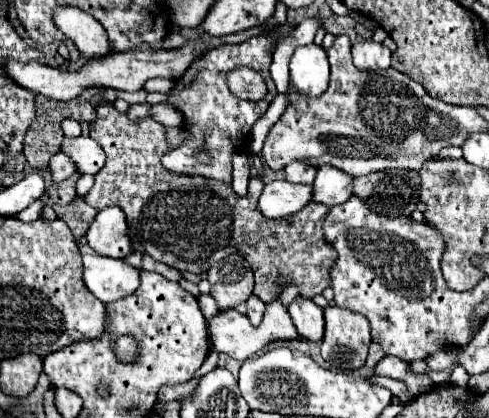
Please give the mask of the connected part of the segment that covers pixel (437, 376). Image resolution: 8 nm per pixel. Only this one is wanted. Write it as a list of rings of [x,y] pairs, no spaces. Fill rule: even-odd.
[[[453,363],[453,367],[449,367],[449,369],[445,369],[445,371],[431,371],[431,369],[427,369],[427,375],[431,377],[431,381],[433,381],[433,383],[441,385],[441,383],[447,383],[447,381],[449,381],[451,371],[453,371],[457,365],[459,365],[459,363]]]

